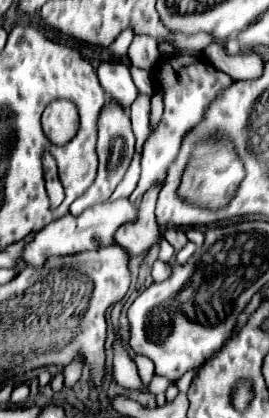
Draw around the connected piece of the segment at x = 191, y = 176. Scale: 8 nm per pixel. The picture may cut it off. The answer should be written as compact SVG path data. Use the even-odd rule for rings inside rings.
M217 135L217 138L212 138L208 142L202 142L202 146L198 144L194 148L192 162L190 162L190 166L186 168L186 172L182 176L180 196L190 200L192 204L206 206L210 210L218 210L218 208L222 208L222 206L226 206L230 202L230 198L234 196L238 184L242 182L245 175L244 165L232 144L227 139ZM222 184L224 184L224 188L222 188ZM212 190L214 190L214 194L210 194ZM226 198L228 198L228 202L226 202Z

